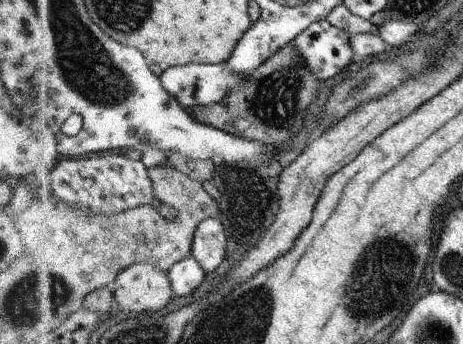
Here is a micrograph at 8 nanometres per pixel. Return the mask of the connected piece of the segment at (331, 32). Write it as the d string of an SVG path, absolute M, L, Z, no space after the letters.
M321 20L294 37L290 44L314 76L321 83L327 83L351 63L354 49L350 37L349 33L329 21Z

